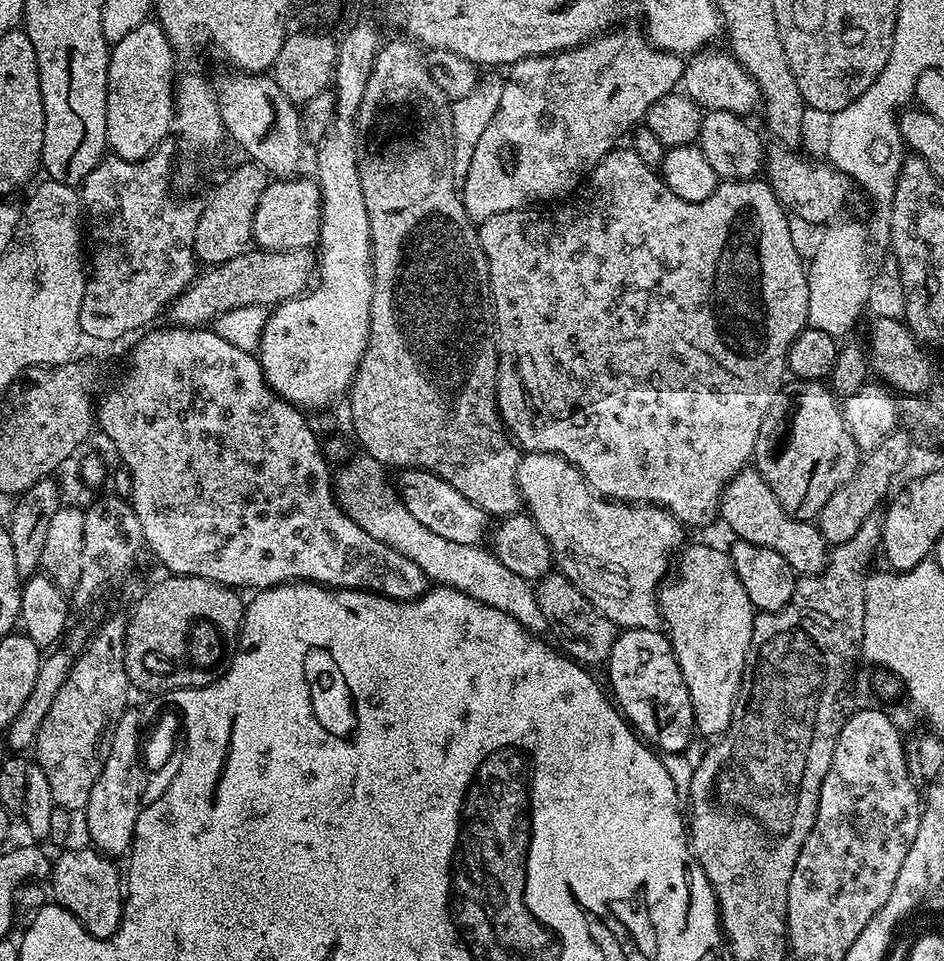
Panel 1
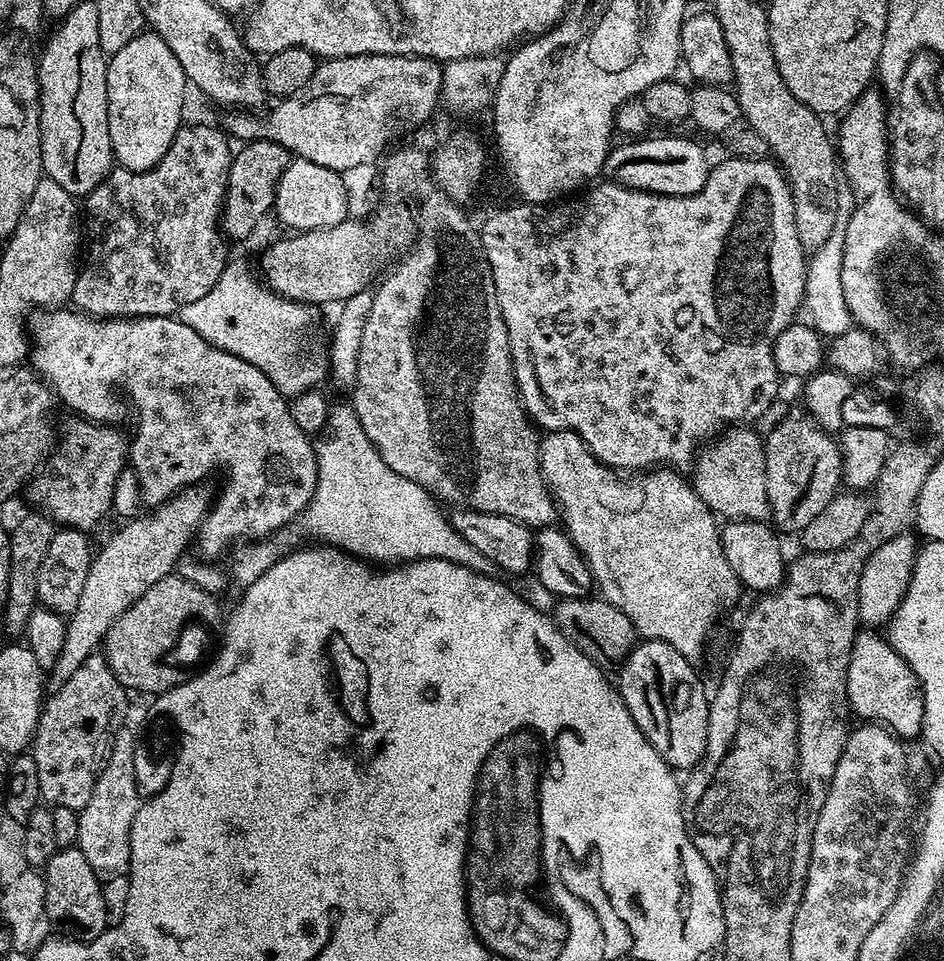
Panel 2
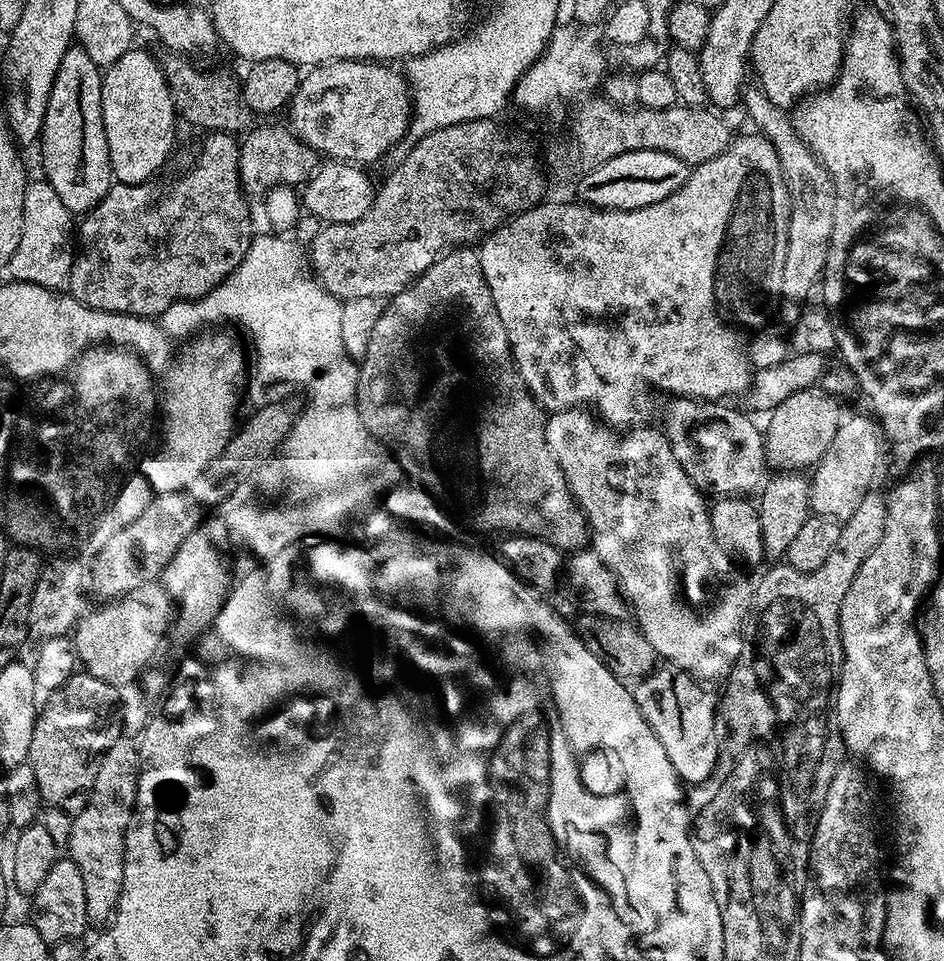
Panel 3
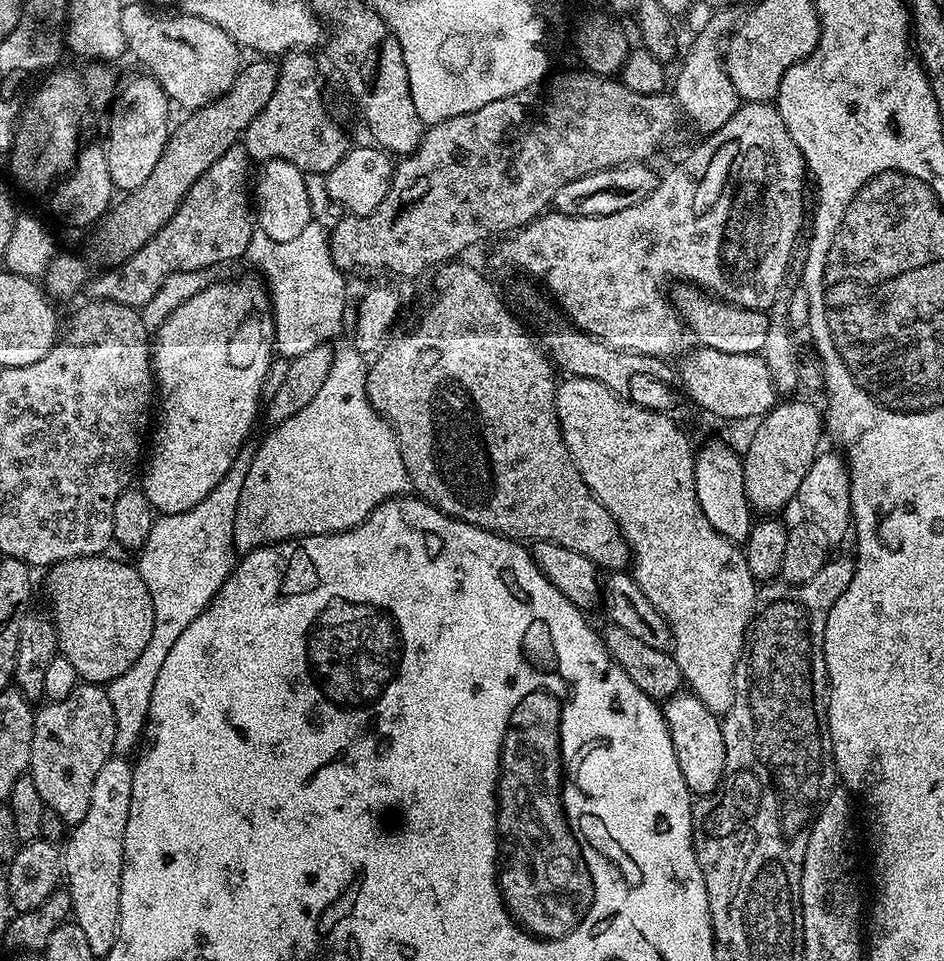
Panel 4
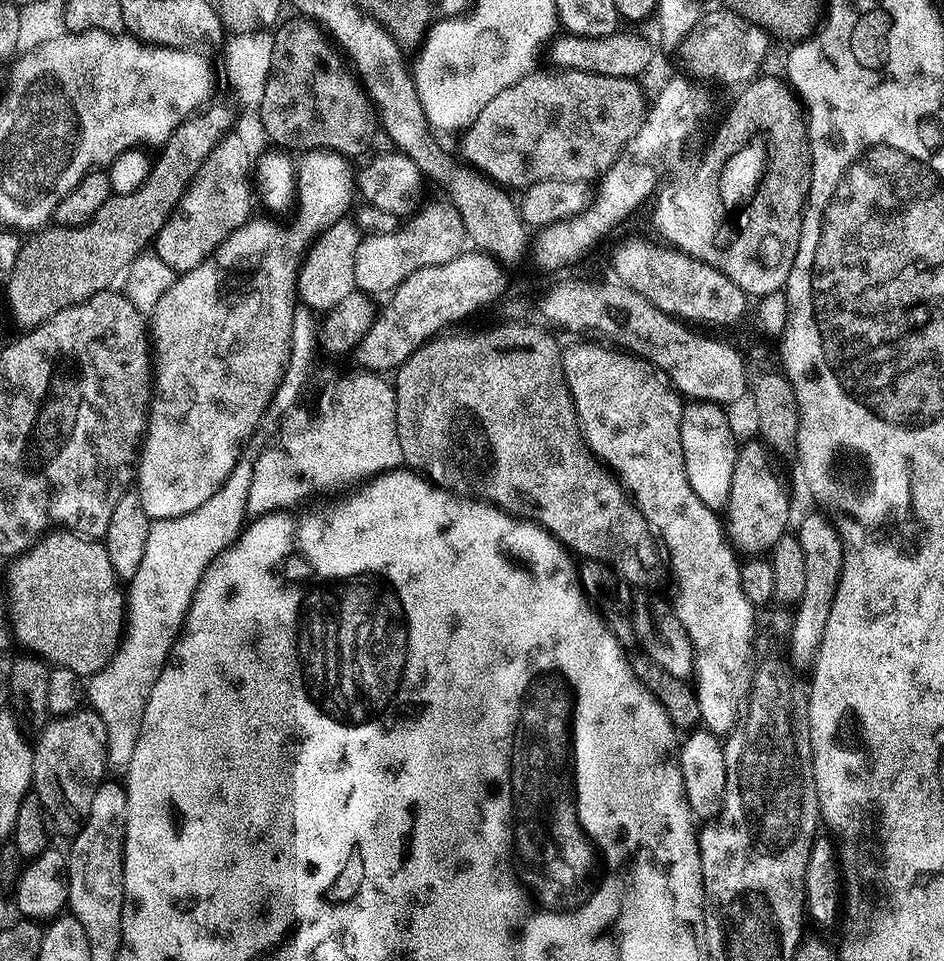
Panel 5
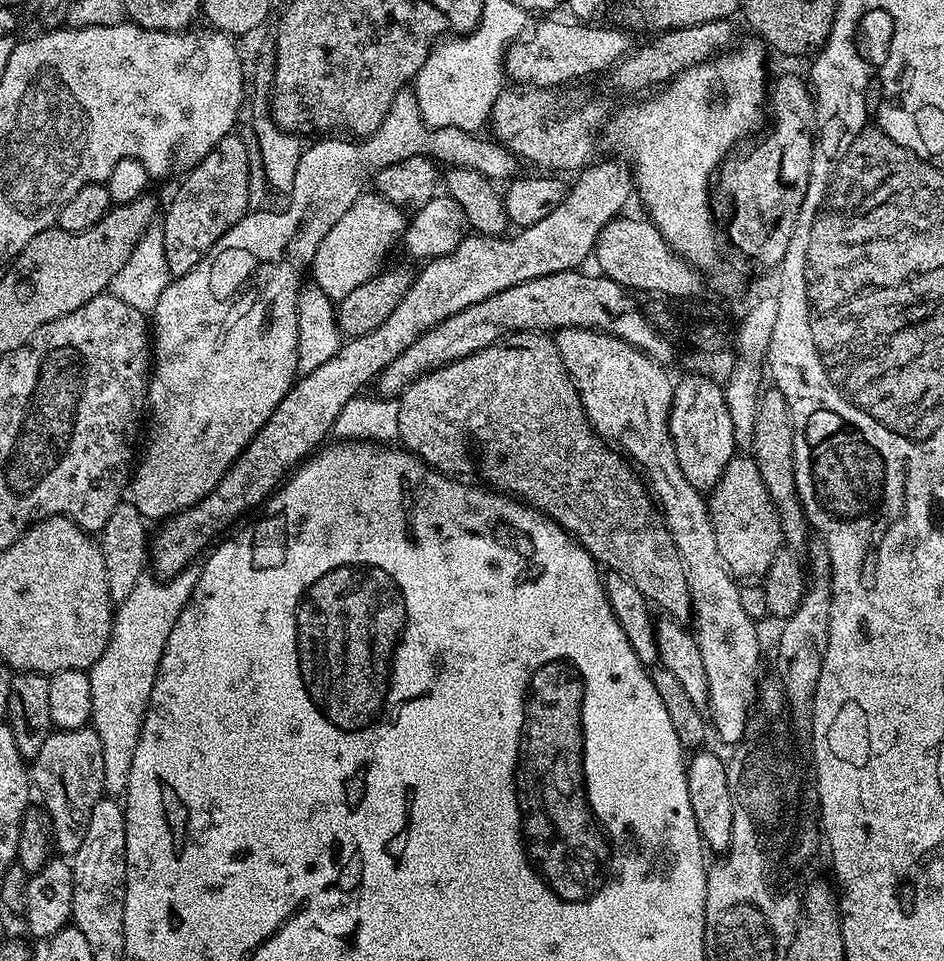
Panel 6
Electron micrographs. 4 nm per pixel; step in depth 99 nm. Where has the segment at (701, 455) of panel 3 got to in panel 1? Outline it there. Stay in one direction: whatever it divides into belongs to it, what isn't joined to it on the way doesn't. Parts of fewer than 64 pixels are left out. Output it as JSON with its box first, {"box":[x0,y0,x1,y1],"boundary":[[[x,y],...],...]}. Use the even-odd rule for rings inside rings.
{"box":[718,466,830,576],"boundary":[[[745,466],[741,472],[734,474],[732,481],[724,487],[720,495],[718,509],[719,519],[733,533],[735,539],[754,542],[754,546],[766,546],[770,550],[778,550],[786,562],[798,574],[815,576],[828,563],[830,545],[822,538],[819,527],[806,520],[794,520],[782,510],[778,498],[774,498],[774,490],[766,486],[762,474],[755,467]]]}

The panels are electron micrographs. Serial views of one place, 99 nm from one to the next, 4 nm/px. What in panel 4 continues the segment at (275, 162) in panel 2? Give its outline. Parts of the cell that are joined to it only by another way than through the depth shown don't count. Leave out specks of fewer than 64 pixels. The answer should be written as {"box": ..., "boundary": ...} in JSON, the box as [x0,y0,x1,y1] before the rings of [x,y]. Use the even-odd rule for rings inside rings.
{"box":[242,50,350,174],"boundary":[[[297,50],[279,61],[280,73],[274,95],[266,102],[262,114],[250,122],[242,137],[244,149],[253,161],[284,159],[305,174],[327,174],[348,153],[350,141],[324,105],[324,92],[320,89],[320,76],[312,55],[311,51]]]}

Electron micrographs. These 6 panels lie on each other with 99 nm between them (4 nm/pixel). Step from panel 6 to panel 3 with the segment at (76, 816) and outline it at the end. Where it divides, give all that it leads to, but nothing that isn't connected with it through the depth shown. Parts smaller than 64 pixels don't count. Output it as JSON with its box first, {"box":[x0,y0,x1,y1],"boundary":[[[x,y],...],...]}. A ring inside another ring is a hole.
{"box":[27,674,121,814],"boundary":[[[77,674],[68,679],[68,687],[60,698],[57,704],[50,705],[45,712],[43,709],[37,715],[34,738],[30,738],[27,763],[32,764],[31,779],[40,792],[41,801],[49,809],[59,808],[63,812],[75,814],[86,806],[88,795],[94,786],[94,778],[98,774],[100,757],[121,739],[120,697],[112,685],[87,674]]]}

